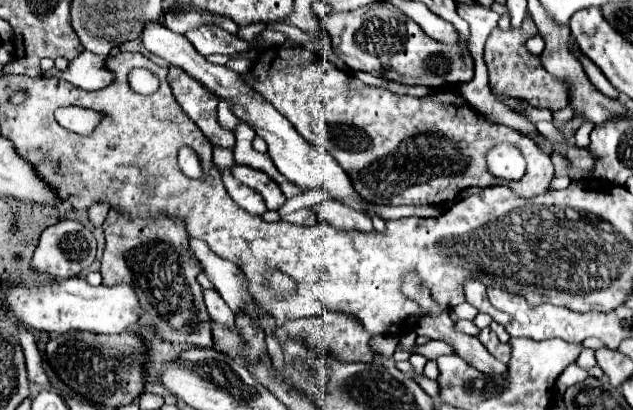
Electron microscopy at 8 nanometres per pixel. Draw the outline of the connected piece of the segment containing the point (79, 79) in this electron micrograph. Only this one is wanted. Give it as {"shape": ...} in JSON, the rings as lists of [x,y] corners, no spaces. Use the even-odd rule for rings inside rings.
{"shape":[[[82,51],[76,59],[70,61],[68,71],[60,73],[58,69],[46,71],[44,75],[58,75],[60,79],[70,81],[76,87],[82,89],[104,89],[104,87],[111,84],[114,79],[114,73],[106,67],[106,59],[102,55],[92,55],[90,51]]]}

